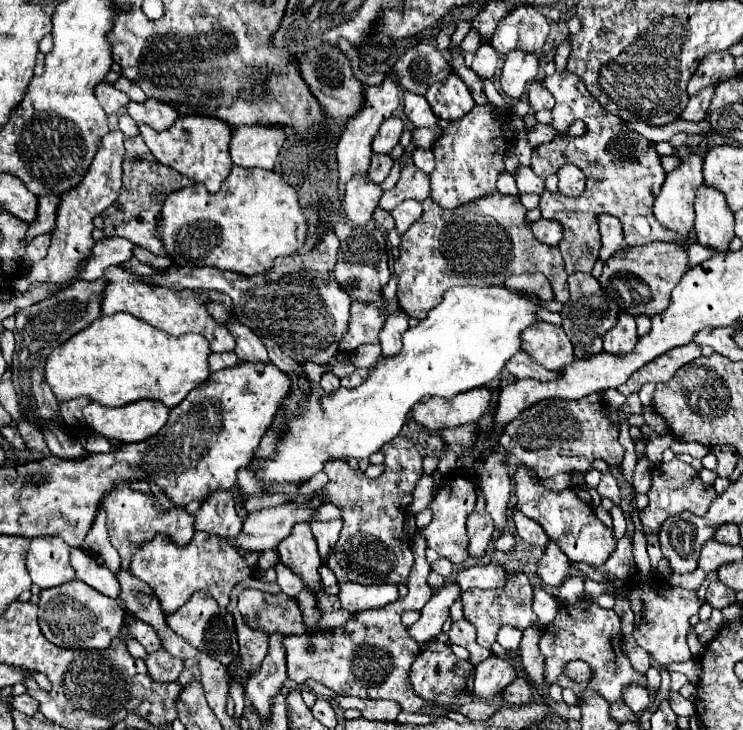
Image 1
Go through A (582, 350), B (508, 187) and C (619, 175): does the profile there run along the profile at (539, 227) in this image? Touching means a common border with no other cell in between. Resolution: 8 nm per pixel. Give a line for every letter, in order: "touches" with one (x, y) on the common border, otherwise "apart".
A: apart
B: apart
C: touches (556, 222)

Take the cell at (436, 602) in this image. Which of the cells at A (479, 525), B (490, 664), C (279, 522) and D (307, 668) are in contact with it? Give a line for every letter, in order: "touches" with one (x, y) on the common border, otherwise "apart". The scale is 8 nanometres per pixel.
A: apart
B: apart
C: apart
D: touches (412, 637)

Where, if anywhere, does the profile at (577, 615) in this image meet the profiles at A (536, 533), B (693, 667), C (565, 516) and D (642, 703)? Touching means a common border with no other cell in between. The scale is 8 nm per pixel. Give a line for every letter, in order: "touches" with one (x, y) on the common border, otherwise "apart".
A: apart
B: apart
C: apart
D: touches (629, 686)

